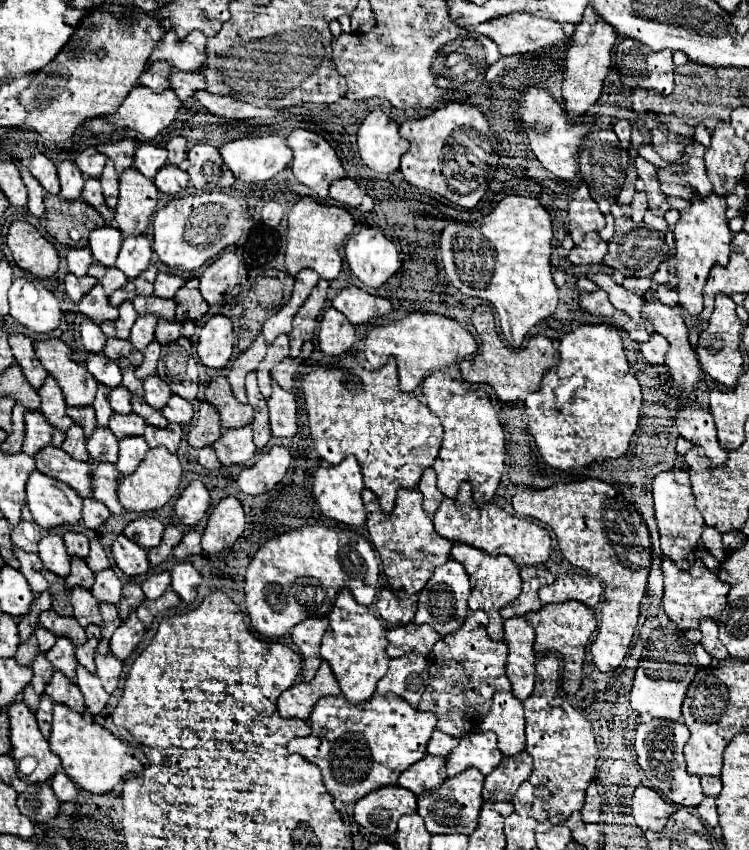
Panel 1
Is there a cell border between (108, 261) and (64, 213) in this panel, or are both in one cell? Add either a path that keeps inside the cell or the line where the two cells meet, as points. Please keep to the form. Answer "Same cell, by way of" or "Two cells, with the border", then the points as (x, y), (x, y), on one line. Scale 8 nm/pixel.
Two cells, with the border (88, 247), (89, 233), (93, 232), (95, 229), (105, 226), (106, 224)

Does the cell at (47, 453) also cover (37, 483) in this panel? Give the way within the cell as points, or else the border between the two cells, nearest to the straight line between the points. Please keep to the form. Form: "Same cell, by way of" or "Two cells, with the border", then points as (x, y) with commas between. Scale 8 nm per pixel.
Two cells, with the border (37, 469), (42, 474), (67, 484), (67, 487), (73, 488), (74, 492), (77, 492), (78, 496), (83, 499)

